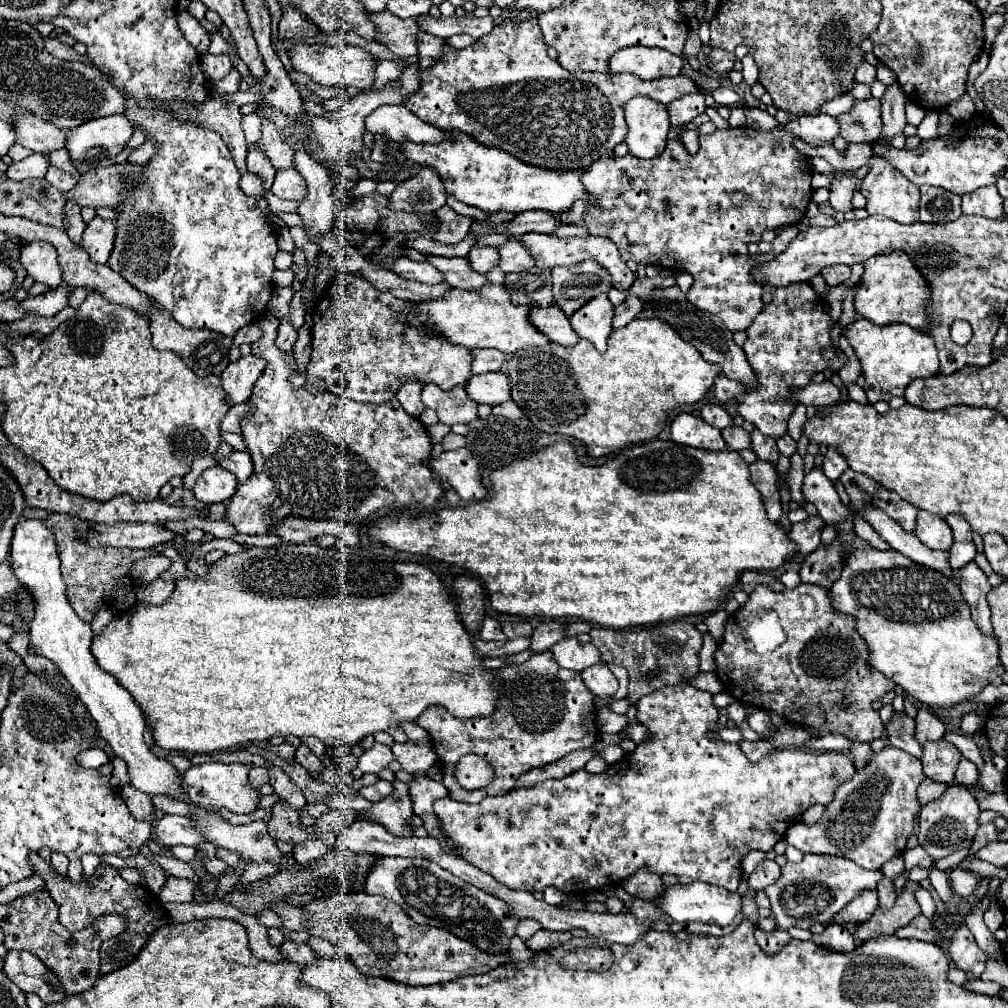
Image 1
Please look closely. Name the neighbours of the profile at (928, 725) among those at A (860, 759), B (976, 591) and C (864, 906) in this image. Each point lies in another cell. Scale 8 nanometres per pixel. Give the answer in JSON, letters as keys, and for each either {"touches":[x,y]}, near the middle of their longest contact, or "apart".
{"A":"apart","B":"apart","C":"apart"}

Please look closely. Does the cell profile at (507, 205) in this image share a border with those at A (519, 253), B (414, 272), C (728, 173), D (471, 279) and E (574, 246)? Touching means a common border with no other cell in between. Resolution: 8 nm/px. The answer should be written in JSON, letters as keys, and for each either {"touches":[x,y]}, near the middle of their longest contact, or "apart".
{"A":"apart","B":"apart","C":{"touches":[583,200]},"D":"apart","E":"apart"}

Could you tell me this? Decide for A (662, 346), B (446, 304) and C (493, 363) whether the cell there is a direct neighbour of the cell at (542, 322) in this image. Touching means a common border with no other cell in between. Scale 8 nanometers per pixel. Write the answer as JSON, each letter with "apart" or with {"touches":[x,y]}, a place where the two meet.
{"A":{"touches":[565,345]},"B":{"touches":[538,327]},"C":"apart"}

